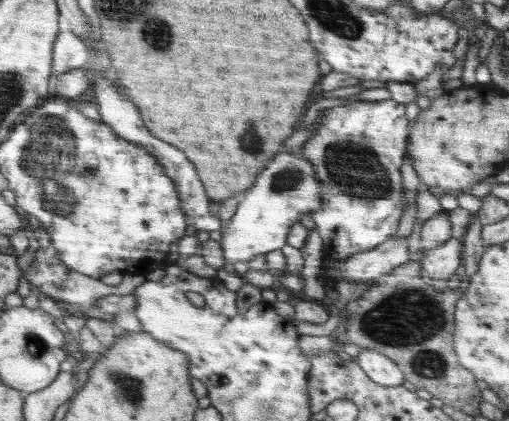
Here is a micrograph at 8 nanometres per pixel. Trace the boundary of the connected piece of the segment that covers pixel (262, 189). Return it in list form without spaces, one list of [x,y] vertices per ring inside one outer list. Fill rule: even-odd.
[[[307,163],[303,169],[267,169],[257,177],[255,184],[243,193],[235,214],[223,230],[220,245],[227,263],[246,262],[286,244],[291,225],[300,223],[302,215],[311,215],[321,204],[320,182],[314,170],[315,167]]]

